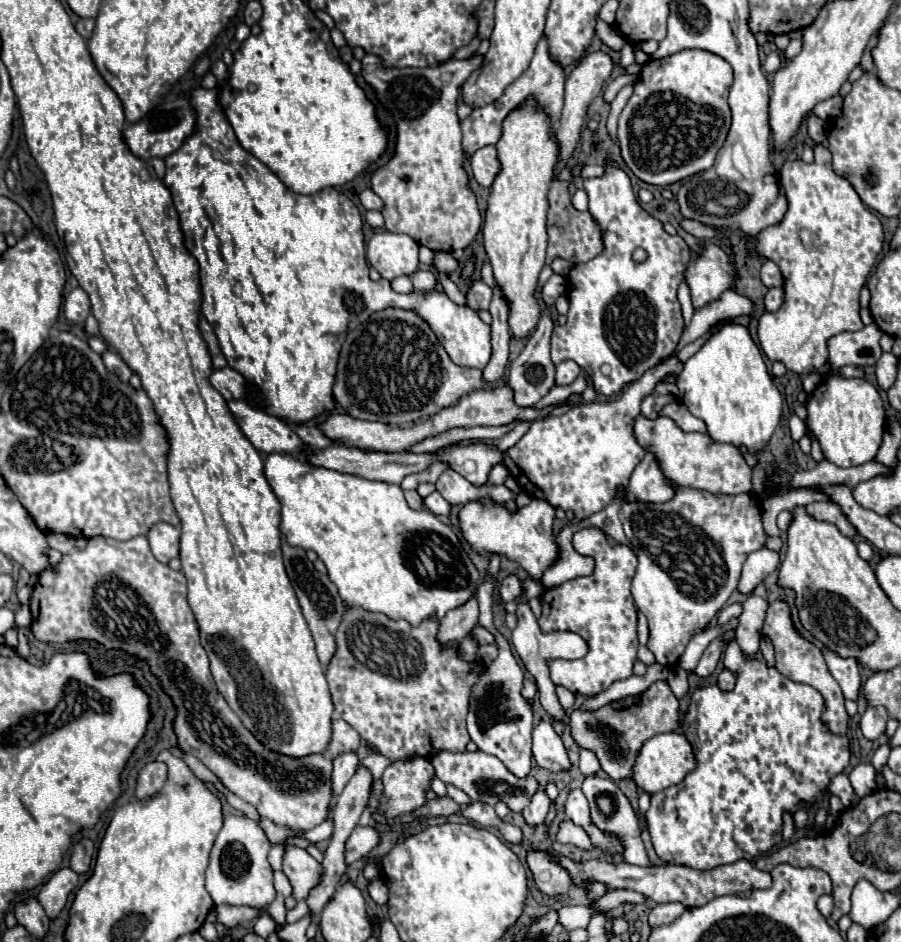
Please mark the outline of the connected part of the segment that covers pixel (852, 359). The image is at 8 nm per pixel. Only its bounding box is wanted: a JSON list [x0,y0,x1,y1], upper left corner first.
[828,324,882,368]

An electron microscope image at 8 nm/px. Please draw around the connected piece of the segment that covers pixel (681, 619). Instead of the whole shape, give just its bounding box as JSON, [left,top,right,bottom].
[538,486,768,668]

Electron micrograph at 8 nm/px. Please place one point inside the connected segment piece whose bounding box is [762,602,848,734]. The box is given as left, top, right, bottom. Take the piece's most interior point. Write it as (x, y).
(796, 658)

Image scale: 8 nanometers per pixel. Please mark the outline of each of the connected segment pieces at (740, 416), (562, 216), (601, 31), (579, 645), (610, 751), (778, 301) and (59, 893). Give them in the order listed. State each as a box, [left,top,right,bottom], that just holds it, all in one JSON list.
[[676,320,782,454],[546,182,602,264],[596,20,626,50],[512,604,588,736],[568,682,678,780],[764,288,784,312],[38,868,78,918]]

